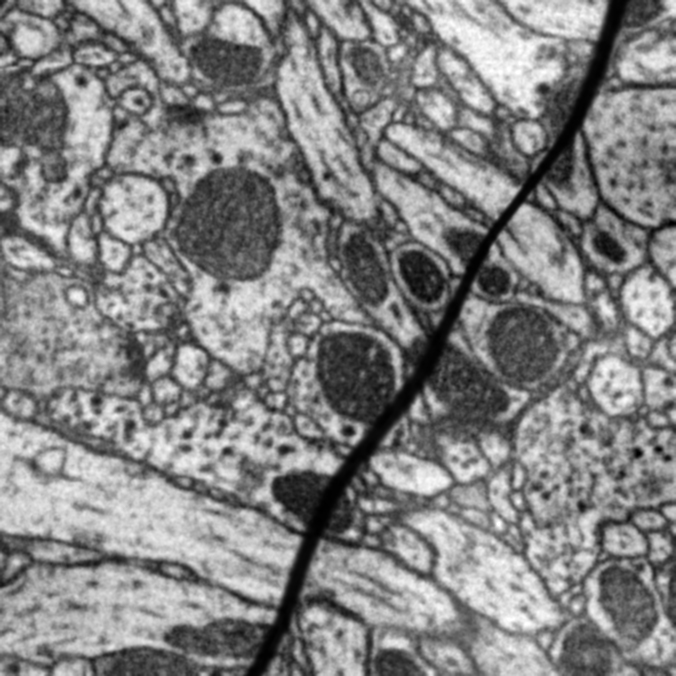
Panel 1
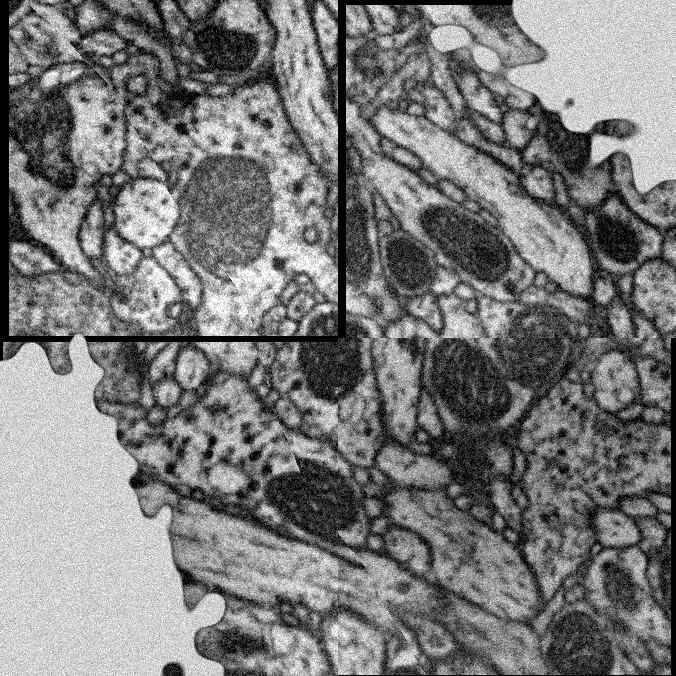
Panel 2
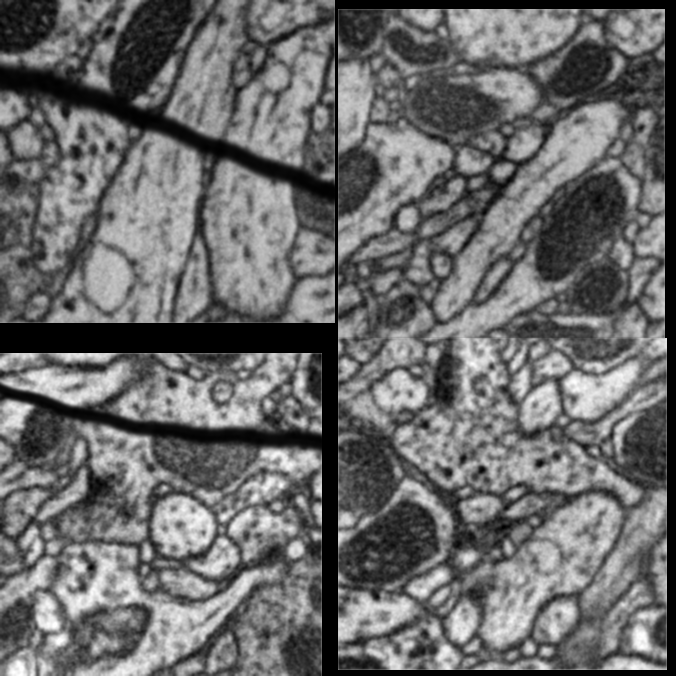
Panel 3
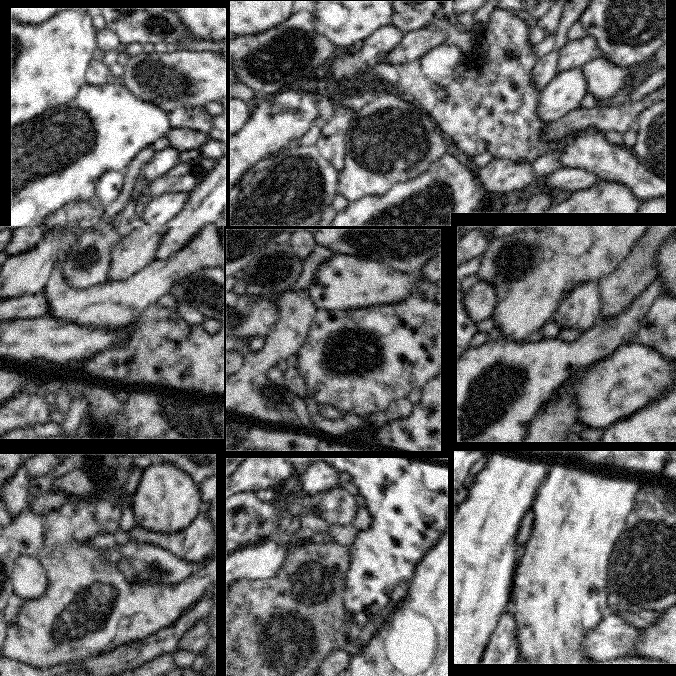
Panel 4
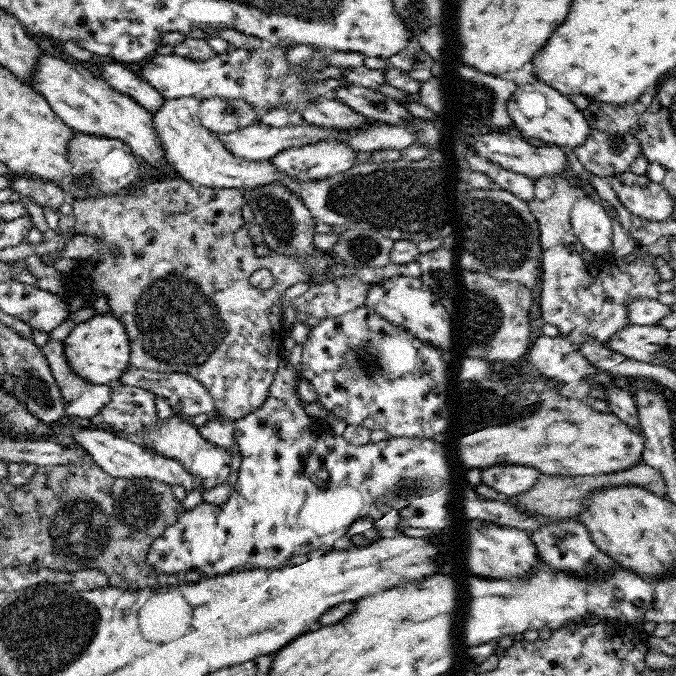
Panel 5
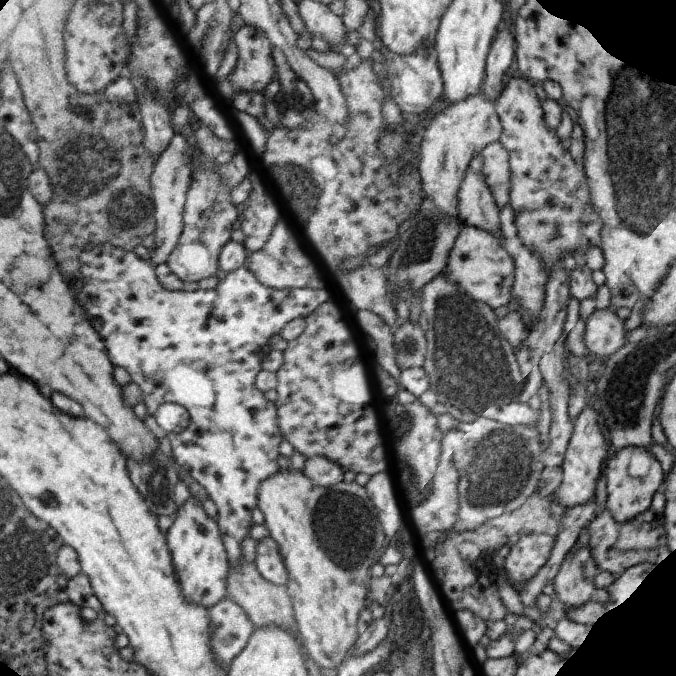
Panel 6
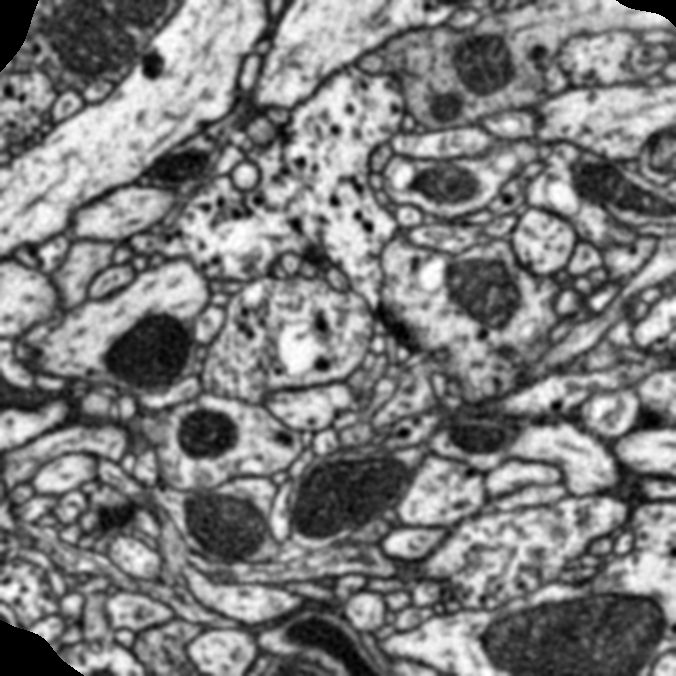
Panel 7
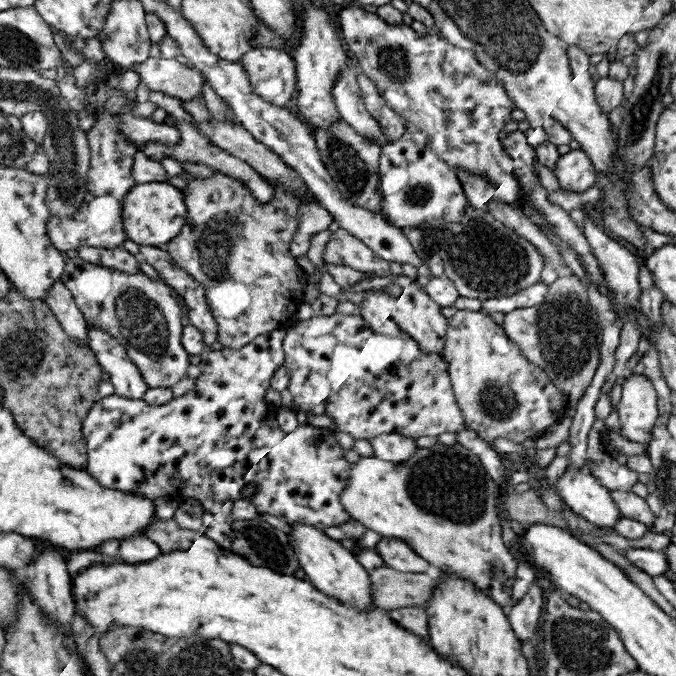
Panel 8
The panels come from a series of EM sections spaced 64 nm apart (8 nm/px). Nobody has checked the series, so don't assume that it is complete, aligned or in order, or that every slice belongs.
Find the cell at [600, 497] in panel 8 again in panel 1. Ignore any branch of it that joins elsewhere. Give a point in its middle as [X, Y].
[621, 539]

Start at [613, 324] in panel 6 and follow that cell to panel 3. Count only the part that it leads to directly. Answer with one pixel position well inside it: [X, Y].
[524, 143]

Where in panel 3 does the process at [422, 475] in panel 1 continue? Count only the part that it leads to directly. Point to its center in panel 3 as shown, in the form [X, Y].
[461, 624]

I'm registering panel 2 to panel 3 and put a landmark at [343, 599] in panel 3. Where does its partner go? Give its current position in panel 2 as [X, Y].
[414, 340]

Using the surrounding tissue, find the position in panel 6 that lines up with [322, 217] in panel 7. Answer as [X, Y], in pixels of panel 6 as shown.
[223, 344]

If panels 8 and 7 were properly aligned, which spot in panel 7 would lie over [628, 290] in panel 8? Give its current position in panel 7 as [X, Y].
[236, 605]

